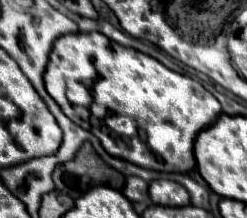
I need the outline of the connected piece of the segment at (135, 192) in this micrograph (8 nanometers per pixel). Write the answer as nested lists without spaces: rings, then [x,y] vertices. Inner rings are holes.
[[[129,176],[123,188],[123,194],[131,200],[131,202],[149,202],[149,192],[147,192],[147,182],[137,178],[137,176]]]

